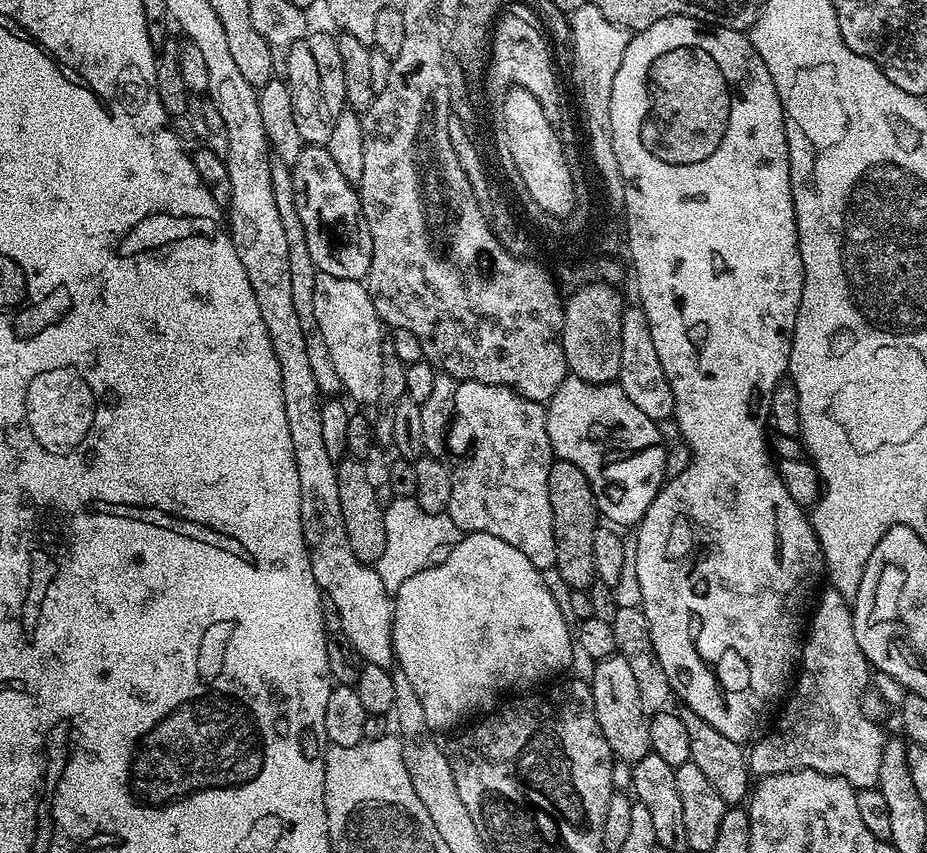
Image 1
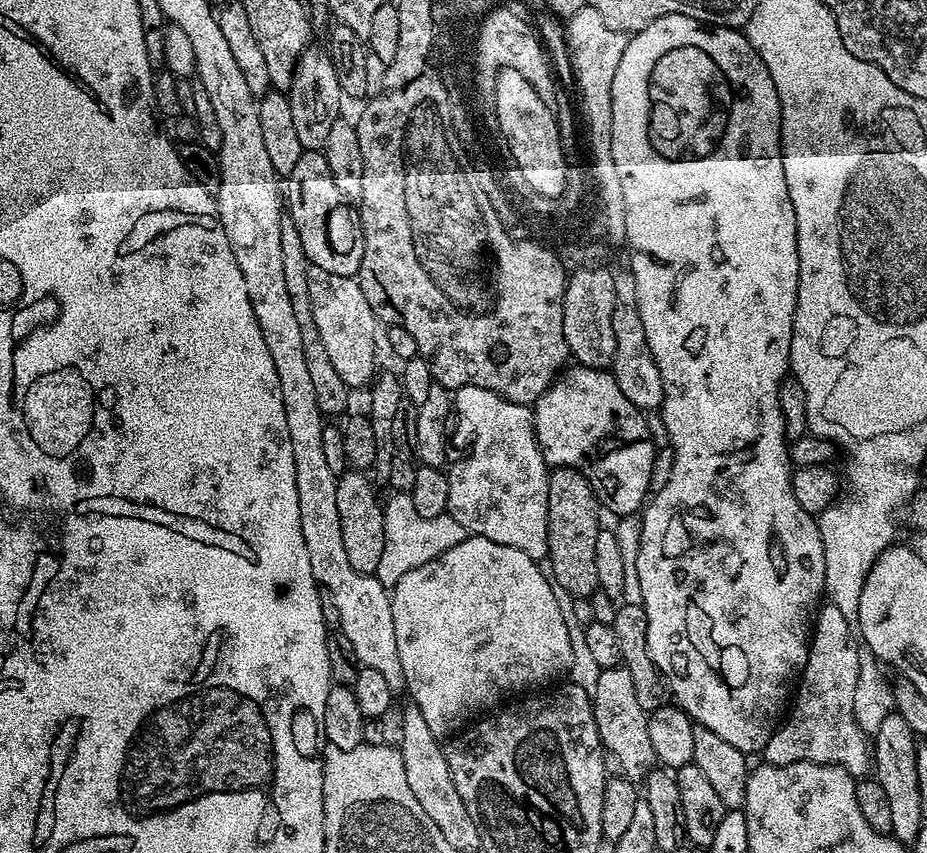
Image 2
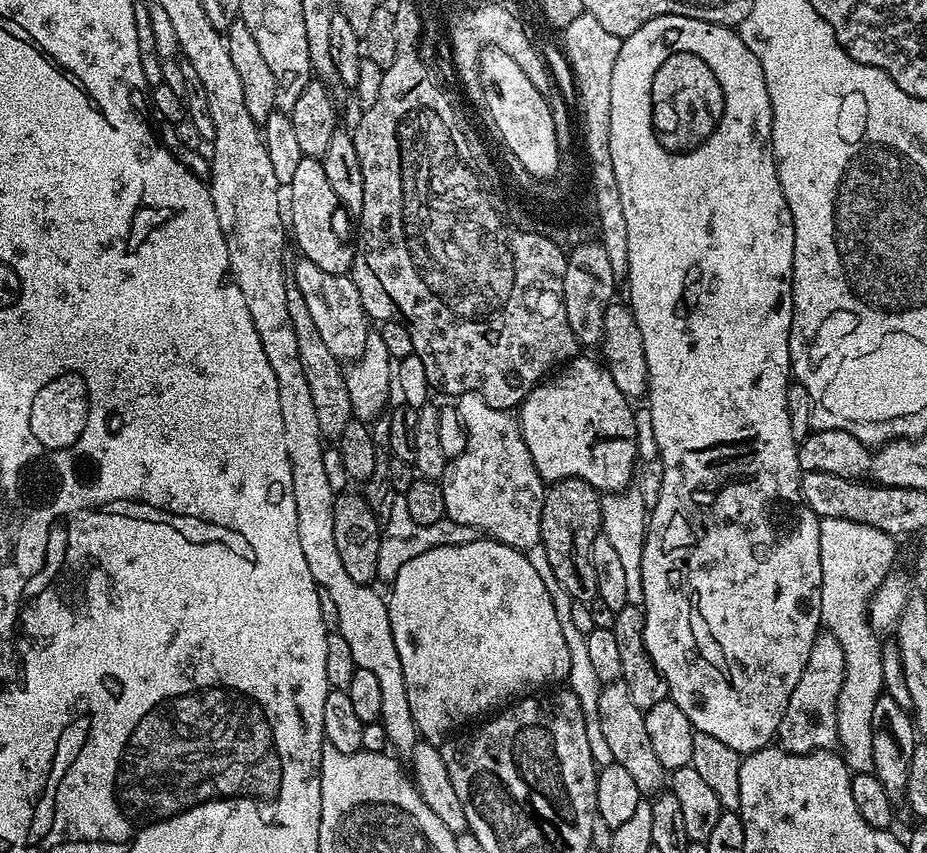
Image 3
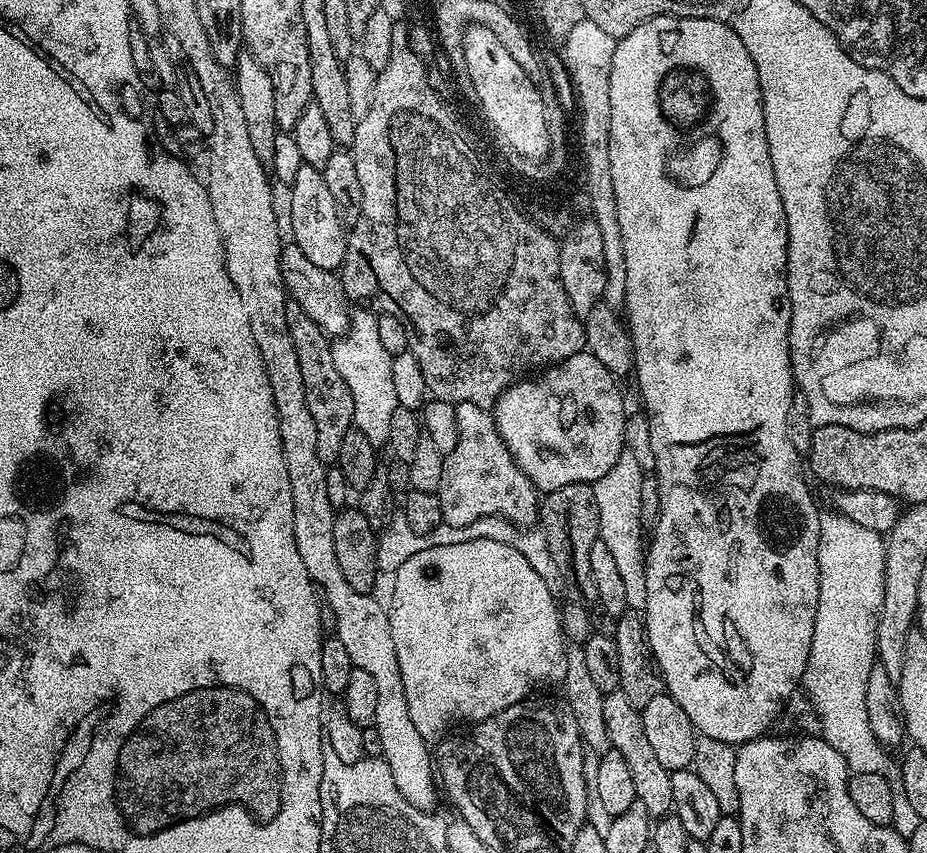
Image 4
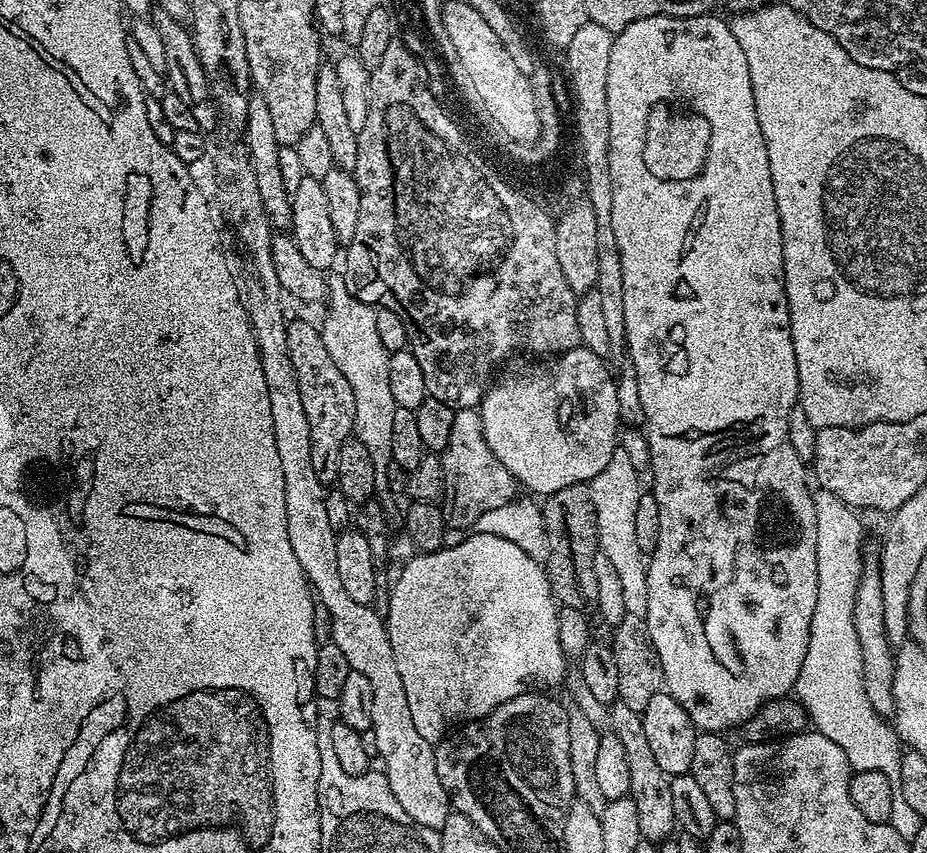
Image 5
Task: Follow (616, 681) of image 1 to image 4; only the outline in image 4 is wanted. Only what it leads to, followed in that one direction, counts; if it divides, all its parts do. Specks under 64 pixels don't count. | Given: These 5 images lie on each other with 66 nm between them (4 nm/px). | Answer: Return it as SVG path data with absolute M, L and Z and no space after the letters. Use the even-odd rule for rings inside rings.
M622 691L607 693L602 702L603 719L606 721L606 734L609 735L611 747L622 758L626 758L626 766L630 766L630 775L634 777L634 790L639 804L646 806L649 817L659 818L672 812L672 795L670 794L670 778L672 773L658 762L650 741L646 739L646 730L642 730L641 709L630 706L630 698Z

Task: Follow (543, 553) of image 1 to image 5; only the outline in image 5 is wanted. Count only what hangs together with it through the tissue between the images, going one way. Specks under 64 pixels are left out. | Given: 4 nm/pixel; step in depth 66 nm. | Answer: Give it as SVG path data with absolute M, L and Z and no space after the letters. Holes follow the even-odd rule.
M476 408L455 409L454 426L450 429L450 442L446 442L440 456L440 469L444 475L442 509L449 529L469 529L488 510L495 510L517 499L516 480L510 470L494 458L494 450L486 446L480 413Z

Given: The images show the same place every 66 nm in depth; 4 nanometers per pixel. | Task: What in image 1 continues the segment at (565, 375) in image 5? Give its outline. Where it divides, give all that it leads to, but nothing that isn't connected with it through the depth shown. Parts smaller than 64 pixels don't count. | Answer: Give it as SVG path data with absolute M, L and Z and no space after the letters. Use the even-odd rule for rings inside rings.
M569 374L546 404L546 434L550 438L555 459L574 462L574 466L578 466L578 470L586 474L596 499L597 513L616 526L639 525L646 510L650 510L650 502L654 502L654 498L666 483L668 448L660 437L660 428L657 421L646 418L646 414L642 414L642 410L638 410L638 406L634 406L634 402L626 398L626 394L616 382L590 384Z

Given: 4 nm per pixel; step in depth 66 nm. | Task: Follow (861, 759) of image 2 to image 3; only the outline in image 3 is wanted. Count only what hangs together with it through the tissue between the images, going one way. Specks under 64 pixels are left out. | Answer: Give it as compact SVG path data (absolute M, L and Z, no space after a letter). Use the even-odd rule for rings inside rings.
M830 634L817 636L810 650L810 662L806 662L806 670L802 670L802 678L798 678L798 686L794 686L794 694L790 694L788 699L786 714L782 714L778 733L779 747L794 754L822 752L837 747L840 735L836 721L836 703L843 681L842 646L838 646L838 642Z

